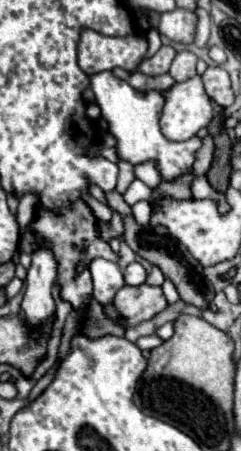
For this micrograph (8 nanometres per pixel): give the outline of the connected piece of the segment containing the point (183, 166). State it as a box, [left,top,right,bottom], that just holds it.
[90,70,202,180]

